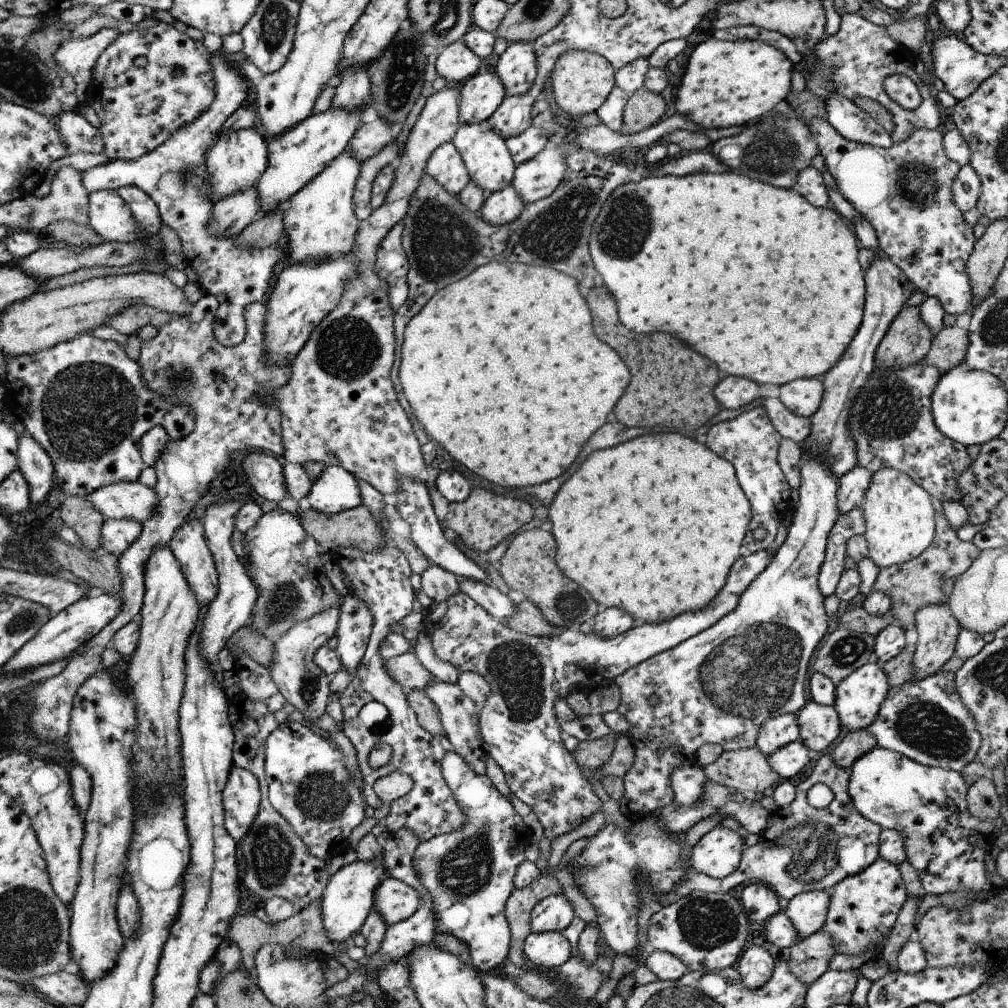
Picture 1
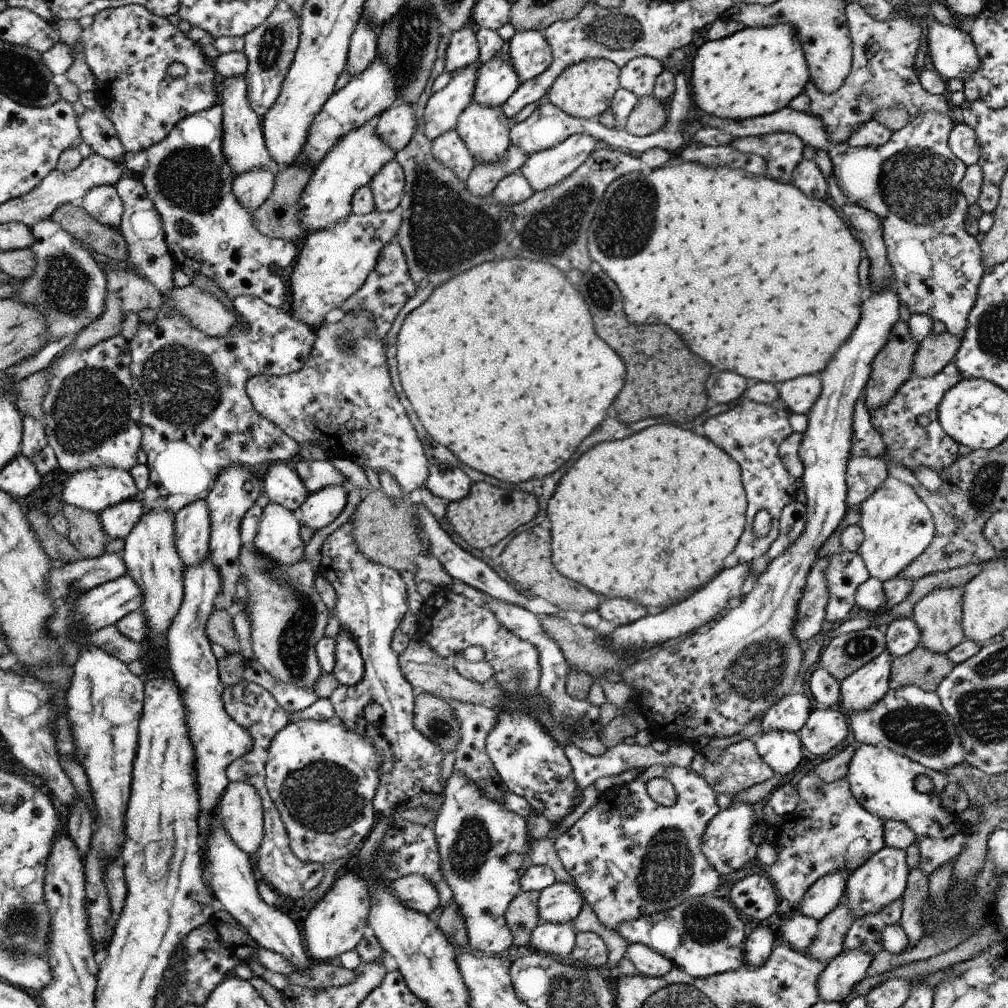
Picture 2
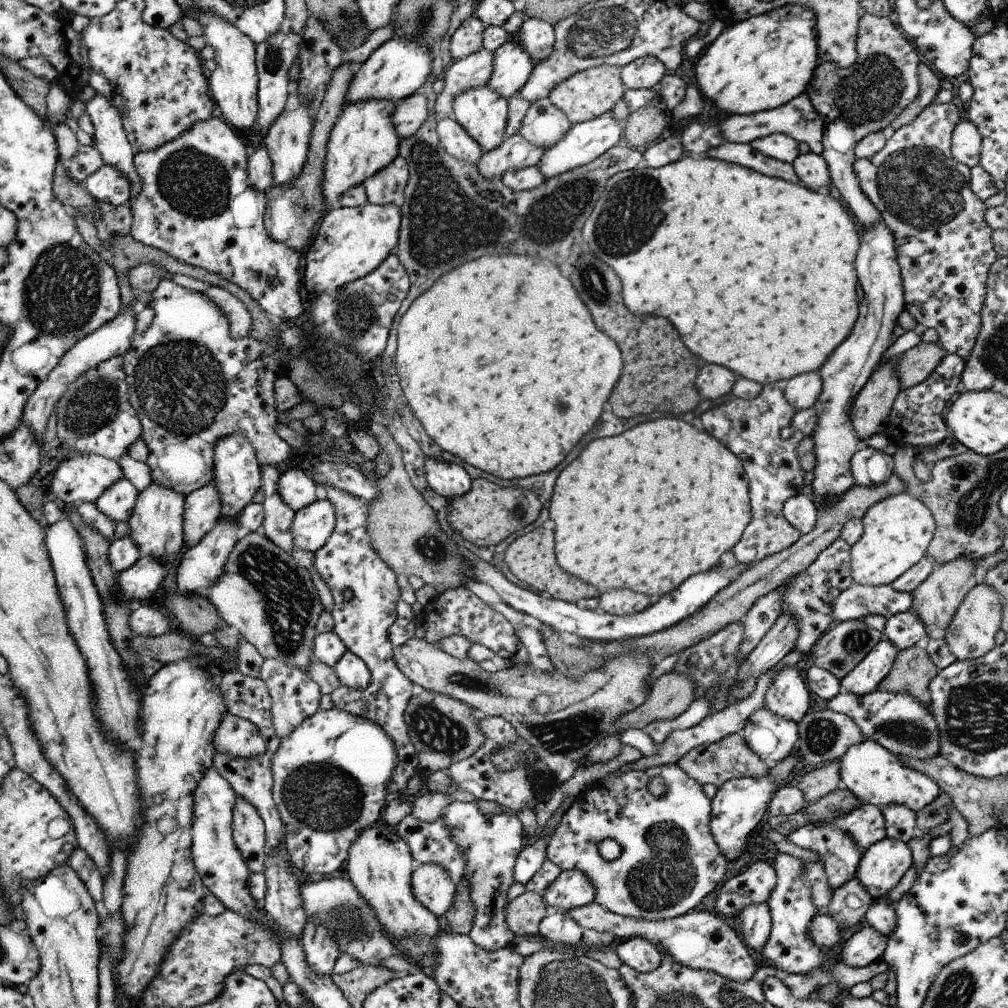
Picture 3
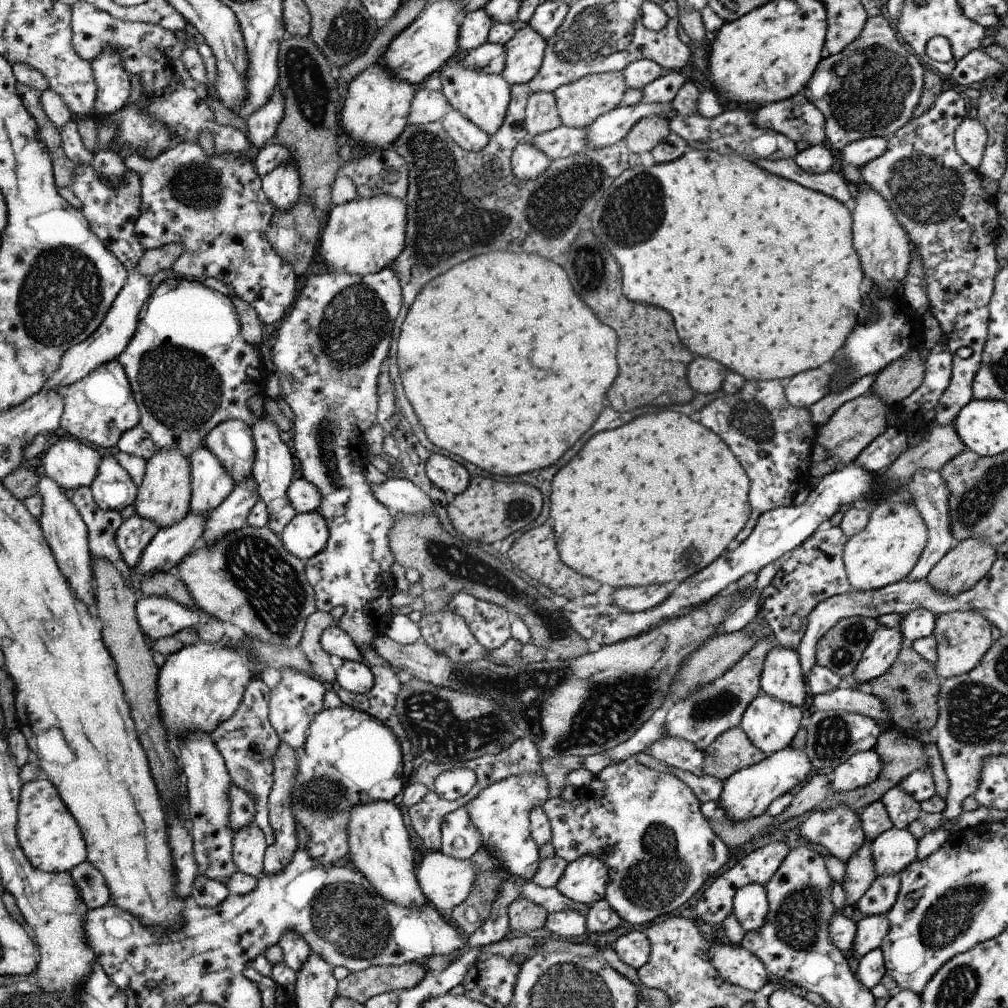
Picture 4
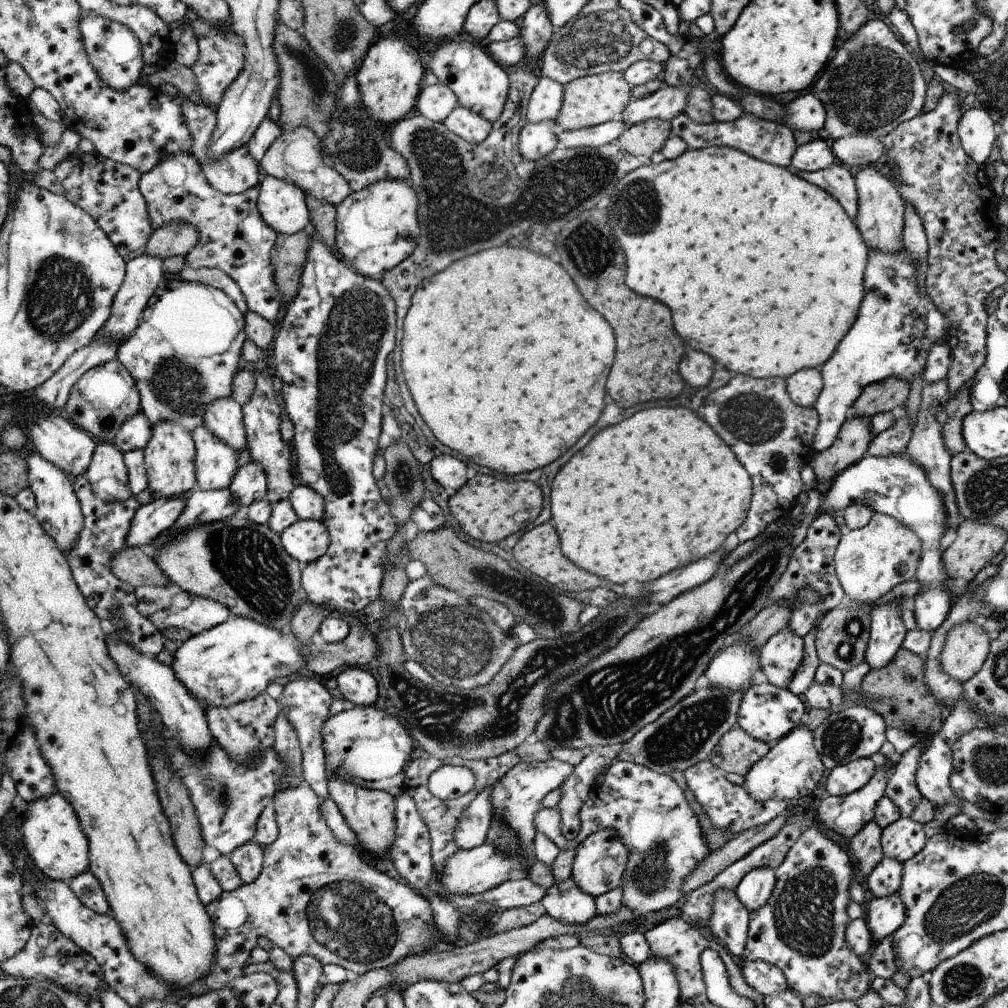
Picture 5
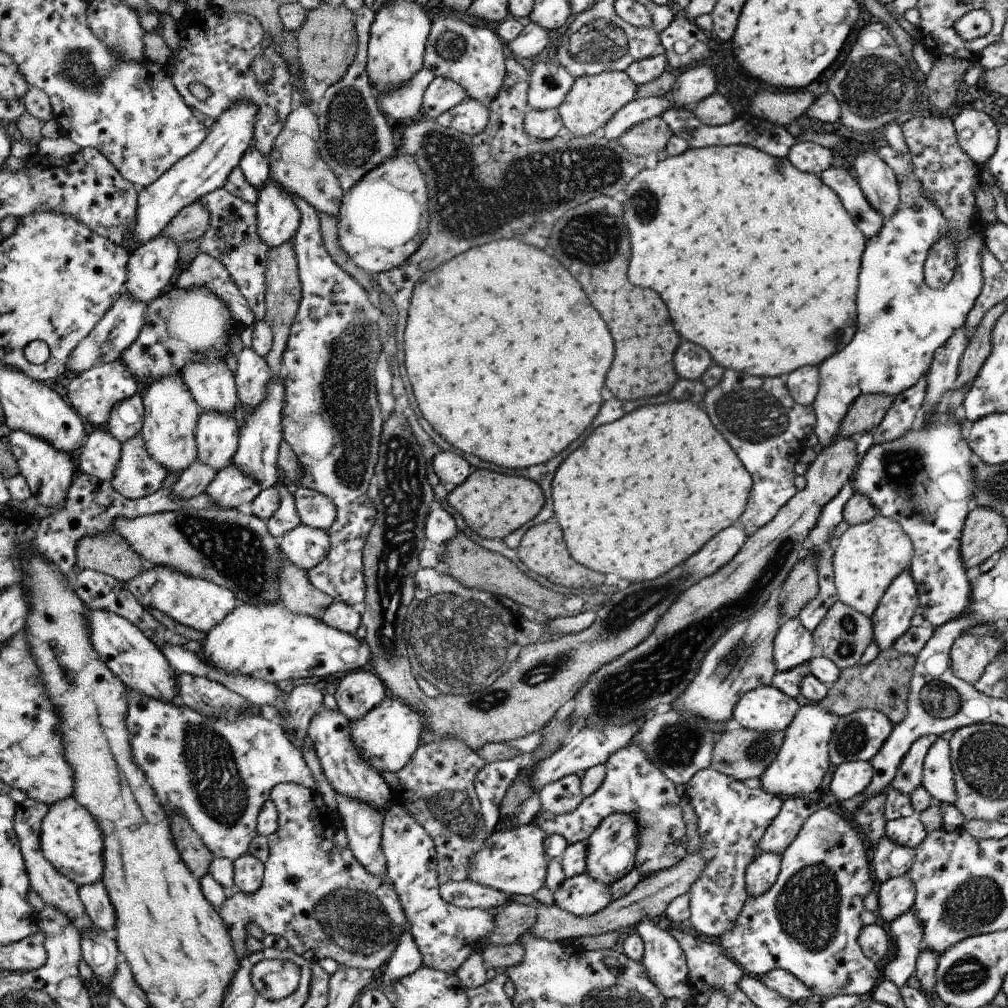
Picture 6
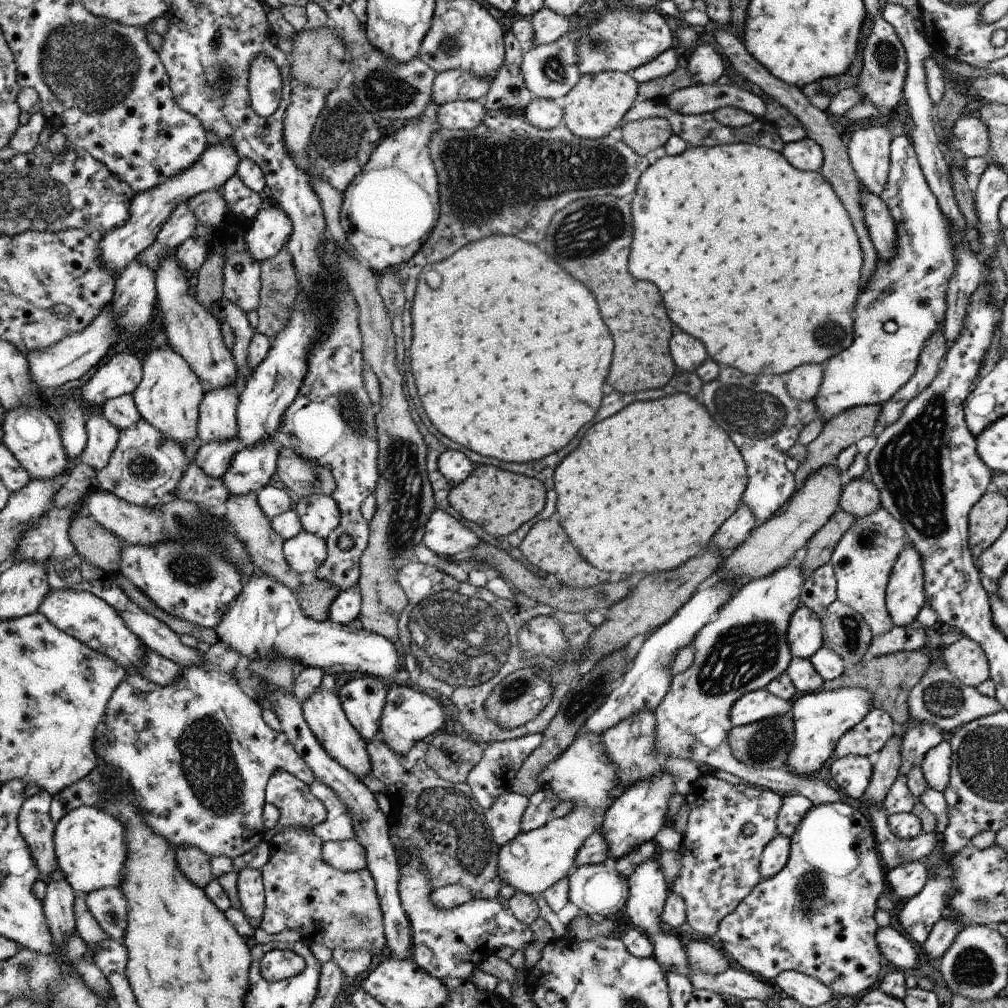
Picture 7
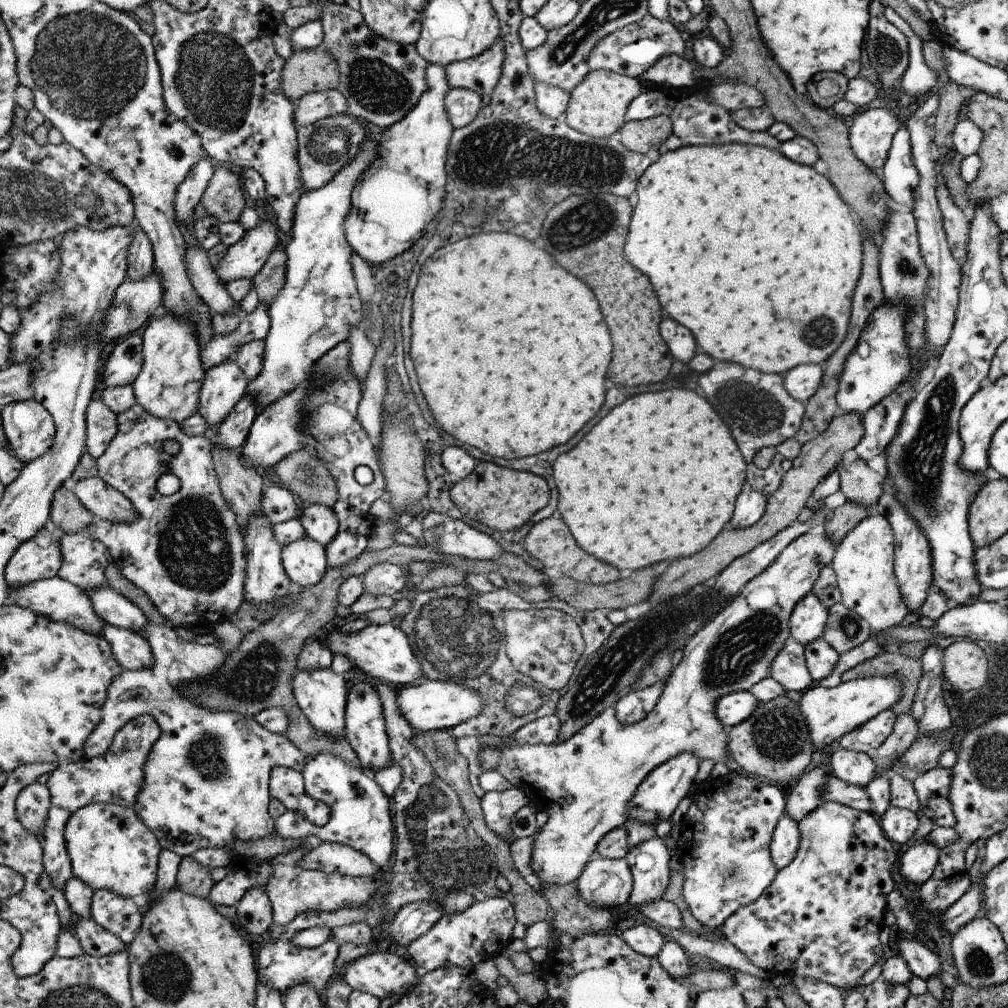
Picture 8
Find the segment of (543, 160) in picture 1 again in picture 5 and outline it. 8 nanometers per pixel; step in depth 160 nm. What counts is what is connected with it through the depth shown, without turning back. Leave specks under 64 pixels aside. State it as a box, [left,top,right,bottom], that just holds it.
[616,85,692,127]

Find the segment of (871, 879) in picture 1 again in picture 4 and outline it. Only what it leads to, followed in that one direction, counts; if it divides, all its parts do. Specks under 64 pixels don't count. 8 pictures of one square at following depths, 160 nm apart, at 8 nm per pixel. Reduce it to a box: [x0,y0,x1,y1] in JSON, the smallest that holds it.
[871,827,920,876]

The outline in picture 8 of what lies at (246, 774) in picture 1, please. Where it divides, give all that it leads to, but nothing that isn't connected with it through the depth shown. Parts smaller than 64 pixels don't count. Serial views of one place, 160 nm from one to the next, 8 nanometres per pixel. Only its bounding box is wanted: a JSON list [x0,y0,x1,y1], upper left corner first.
[236,887,273,936]

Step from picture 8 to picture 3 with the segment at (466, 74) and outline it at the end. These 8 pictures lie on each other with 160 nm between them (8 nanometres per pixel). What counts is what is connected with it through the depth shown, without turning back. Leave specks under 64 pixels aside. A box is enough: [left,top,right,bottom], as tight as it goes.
[392,91,432,140]

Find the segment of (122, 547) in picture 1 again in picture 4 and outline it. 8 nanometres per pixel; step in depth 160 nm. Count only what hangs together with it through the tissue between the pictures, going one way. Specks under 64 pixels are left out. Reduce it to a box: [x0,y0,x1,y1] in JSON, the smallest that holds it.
[89,458,140,513]

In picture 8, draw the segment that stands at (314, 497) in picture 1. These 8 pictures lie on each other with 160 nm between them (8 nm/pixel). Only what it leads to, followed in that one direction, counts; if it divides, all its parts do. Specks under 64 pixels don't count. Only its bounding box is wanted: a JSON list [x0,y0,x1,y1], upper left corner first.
[282,537,329,587]

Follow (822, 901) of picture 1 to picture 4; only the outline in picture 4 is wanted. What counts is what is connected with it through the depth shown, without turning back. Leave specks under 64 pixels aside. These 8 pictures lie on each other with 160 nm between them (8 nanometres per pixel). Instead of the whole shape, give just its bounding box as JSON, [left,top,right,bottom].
[796,805,866,864]

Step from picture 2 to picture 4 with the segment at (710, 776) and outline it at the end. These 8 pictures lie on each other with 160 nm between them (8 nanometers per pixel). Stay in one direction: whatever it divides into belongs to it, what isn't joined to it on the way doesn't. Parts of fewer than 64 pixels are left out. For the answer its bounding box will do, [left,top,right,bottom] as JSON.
[702,726,767,780]

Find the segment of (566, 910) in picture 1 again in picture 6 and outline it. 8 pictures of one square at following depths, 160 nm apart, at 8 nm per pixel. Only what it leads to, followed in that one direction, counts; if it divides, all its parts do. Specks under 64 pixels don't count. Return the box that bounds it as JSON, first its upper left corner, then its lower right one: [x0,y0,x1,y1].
[585,813,640,886]

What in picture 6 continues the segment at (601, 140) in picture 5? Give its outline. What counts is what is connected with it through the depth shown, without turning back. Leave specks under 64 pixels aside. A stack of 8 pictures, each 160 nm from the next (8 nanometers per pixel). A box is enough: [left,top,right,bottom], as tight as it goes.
[598,96,676,141]

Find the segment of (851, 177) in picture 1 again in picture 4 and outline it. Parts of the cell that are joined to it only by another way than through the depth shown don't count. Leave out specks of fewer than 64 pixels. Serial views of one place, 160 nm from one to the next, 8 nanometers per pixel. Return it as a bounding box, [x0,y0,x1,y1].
[860,90,1002,426]

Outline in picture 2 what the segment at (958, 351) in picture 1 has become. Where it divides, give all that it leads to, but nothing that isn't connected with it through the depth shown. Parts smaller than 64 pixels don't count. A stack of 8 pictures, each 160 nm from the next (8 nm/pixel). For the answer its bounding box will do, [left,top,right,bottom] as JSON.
[913,331,960,377]

